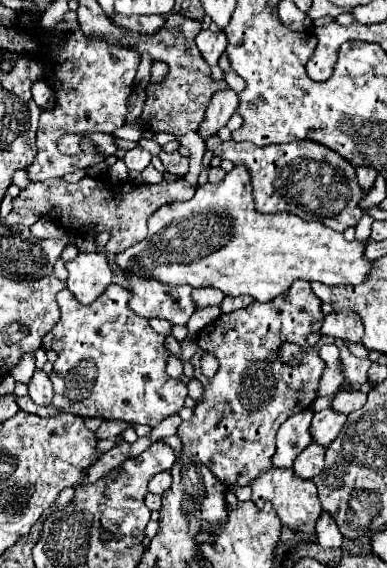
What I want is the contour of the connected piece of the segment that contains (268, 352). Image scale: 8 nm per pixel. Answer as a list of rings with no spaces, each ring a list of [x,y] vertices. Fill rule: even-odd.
[[[295,281],[273,301],[255,301],[247,309],[221,315],[211,327],[195,335],[199,351],[191,357],[191,365],[203,385],[203,395],[193,409],[193,417],[179,425],[177,437],[183,441],[183,451],[207,465],[225,485],[249,485],[253,477],[271,467],[277,429],[289,415],[309,409],[319,397],[319,381],[325,369],[325,363],[319,359],[321,345],[335,343],[339,347],[347,383],[361,385],[367,381],[371,361],[353,357],[342,340],[321,335],[317,345],[307,345],[307,335],[319,331],[321,323],[321,299],[315,297],[307,281]],[[285,341],[303,349],[301,365],[285,367],[285,363],[279,361],[279,349]],[[207,353],[219,361],[219,369],[213,377],[205,377],[199,367],[201,357]]]

